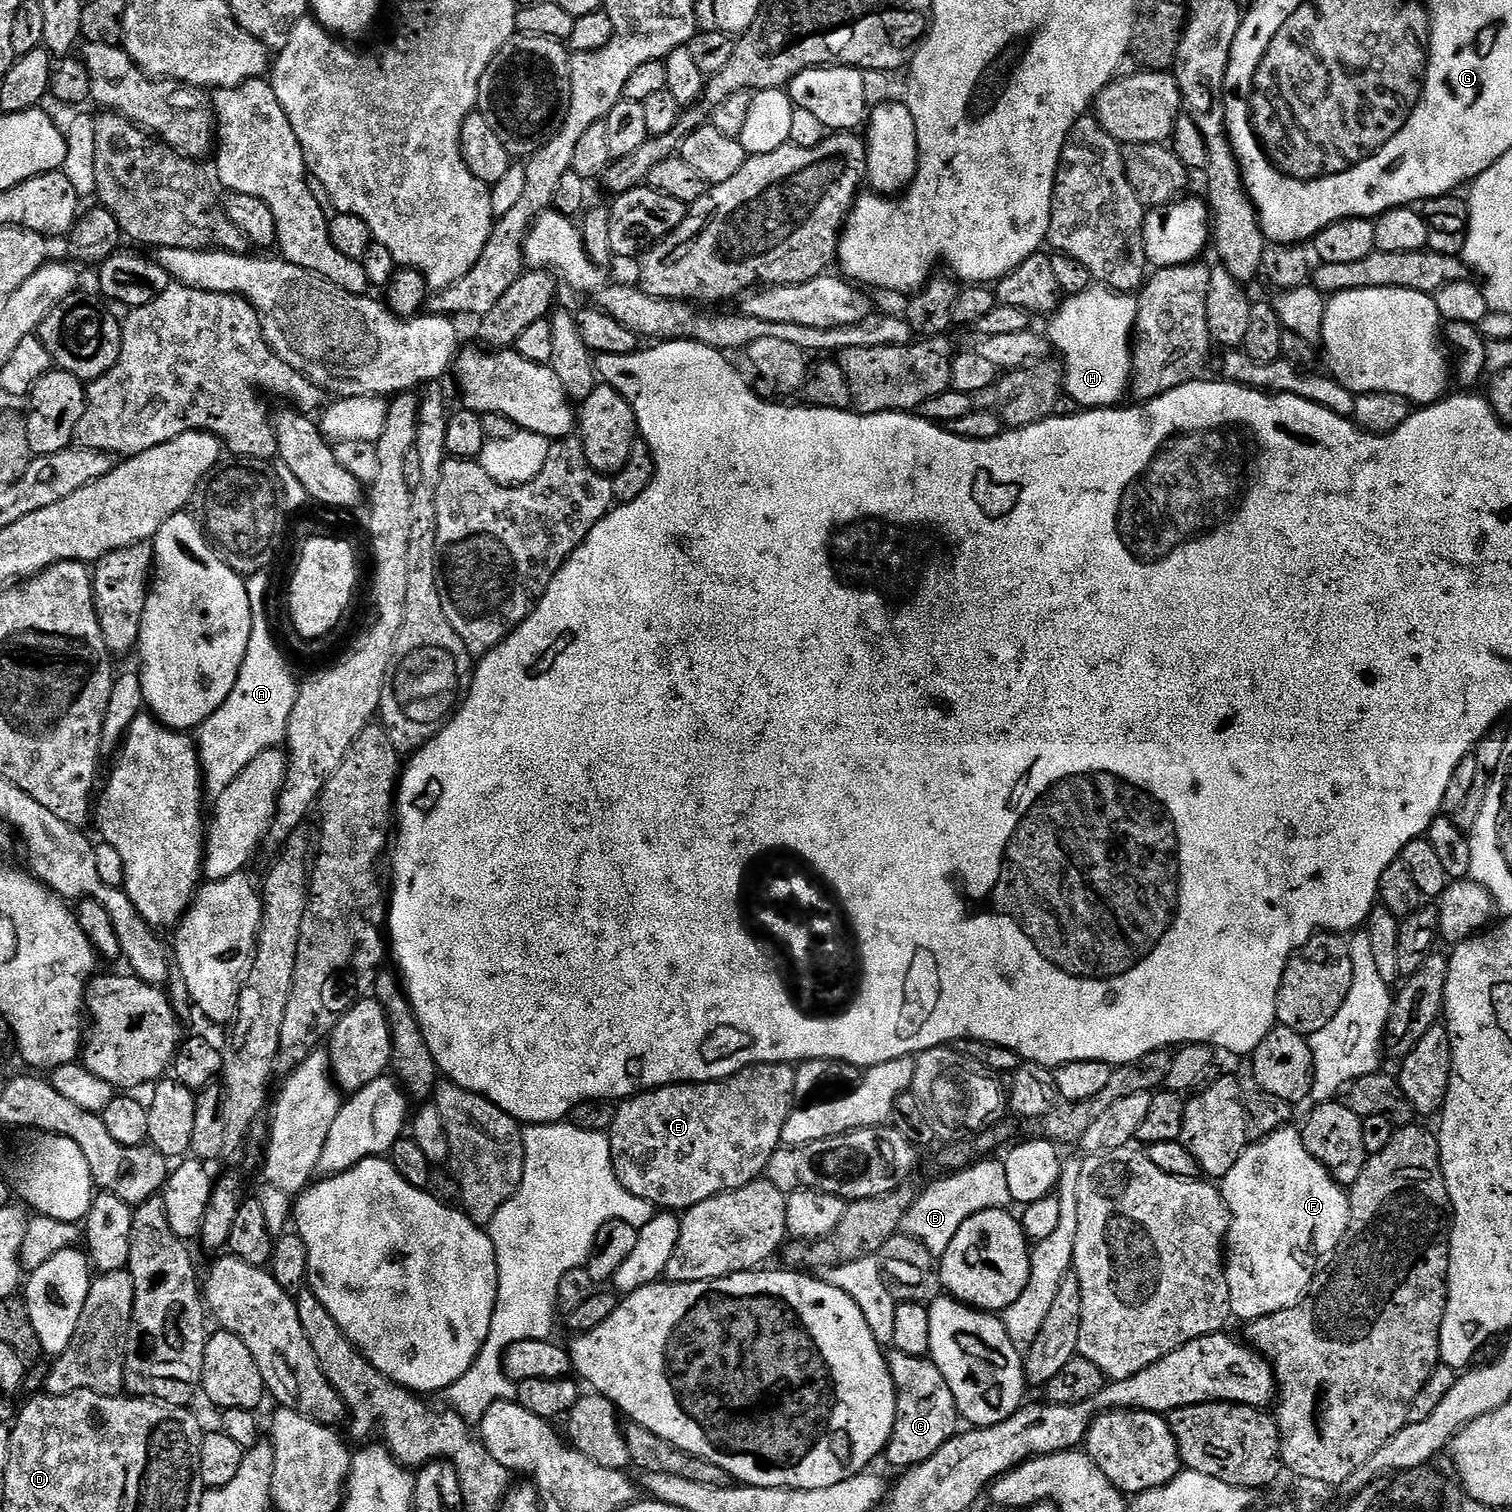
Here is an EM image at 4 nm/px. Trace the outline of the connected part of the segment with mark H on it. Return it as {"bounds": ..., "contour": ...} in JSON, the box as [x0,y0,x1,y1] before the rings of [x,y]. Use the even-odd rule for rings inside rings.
{"bounds":[1046,286,1138,410],"contour":[[[1093,286],[1077,296],[1068,296],[1051,313],[1046,339],[1056,348],[1064,369],[1063,391],[1084,410],[1119,405],[1132,383],[1132,338],[1136,327],[1138,299],[1127,292]]]}

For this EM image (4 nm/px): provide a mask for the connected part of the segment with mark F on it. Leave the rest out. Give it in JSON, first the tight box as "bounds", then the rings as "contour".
{"bounds":[1222,1126,1350,1322],"contour":[[[1292,1126],[1279,1128],[1266,1139],[1249,1143],[1238,1162],[1234,1162],[1234,1170],[1224,1176],[1222,1191],[1232,1215],[1226,1241],[1232,1316],[1247,1322],[1294,1306],[1308,1295],[1316,1271],[1325,1267],[1323,1256],[1331,1257],[1344,1241],[1350,1222],[1348,1192],[1306,1150],[1303,1135]]]}

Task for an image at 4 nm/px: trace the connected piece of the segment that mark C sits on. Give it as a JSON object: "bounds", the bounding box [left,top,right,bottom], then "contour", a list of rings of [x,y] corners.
{"bounds":[882,1350,962,1470],"contour":[[[895,1350],[889,1351],[887,1357],[888,1369],[896,1387],[896,1417],[890,1442],[882,1456],[885,1461],[888,1459],[890,1467],[907,1470],[938,1454],[938,1450],[942,1450],[942,1446],[946,1446],[946,1442],[957,1435],[962,1417],[956,1408],[950,1382],[942,1378],[942,1370],[938,1370],[930,1358],[902,1354]]]}

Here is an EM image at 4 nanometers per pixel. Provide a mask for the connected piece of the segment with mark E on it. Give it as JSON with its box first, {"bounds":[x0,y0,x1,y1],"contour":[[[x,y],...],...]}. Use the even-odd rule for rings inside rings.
{"bounds":[606,1063,797,1210],"contour":[[[791,1063],[752,1064],[740,1072],[735,1072],[732,1076],[727,1076],[725,1080],[708,1080],[704,1084],[668,1084],[664,1088],[651,1088],[648,1092],[638,1092],[634,1096],[629,1096],[627,1100],[619,1101],[614,1114],[614,1122],[606,1133],[610,1142],[614,1174],[618,1182],[622,1182],[622,1186],[630,1190],[630,1194],[650,1202],[657,1209],[687,1210],[698,1206],[698,1202],[706,1202],[706,1198],[714,1198],[723,1192],[738,1190],[750,1182],[761,1179],[768,1171],[770,1158],[782,1146],[782,1126],[786,1126],[786,1118],[790,1118],[793,1107],[797,1103],[794,1094],[795,1073],[796,1069]]]}

